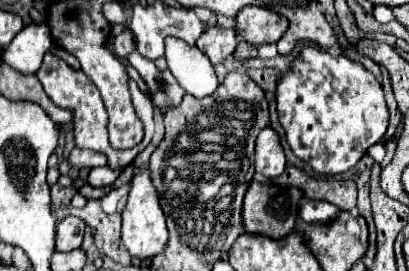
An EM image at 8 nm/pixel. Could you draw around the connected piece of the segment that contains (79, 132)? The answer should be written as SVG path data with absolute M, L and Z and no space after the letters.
M47 52L45 58L43 58L43 66L37 72L37 78L41 80L47 96L57 106L69 108L69 110L77 108L75 110L75 142L77 142L77 148L91 148L91 150L107 152L111 168L125 168L125 166L129 166L135 160L135 156L151 142L151 138L153 138L153 104L151 104L149 96L139 90L137 82L131 80L131 98L133 98L133 104L135 104L135 110L137 110L141 122L145 124L145 136L143 136L143 140L137 146L127 148L127 150L119 150L119 148L113 148L109 144L109 138L107 138L107 110L103 106L103 100L101 100L101 94L99 94L97 86L93 86L93 82L85 76L85 72L73 70L67 62L63 62L55 54Z

